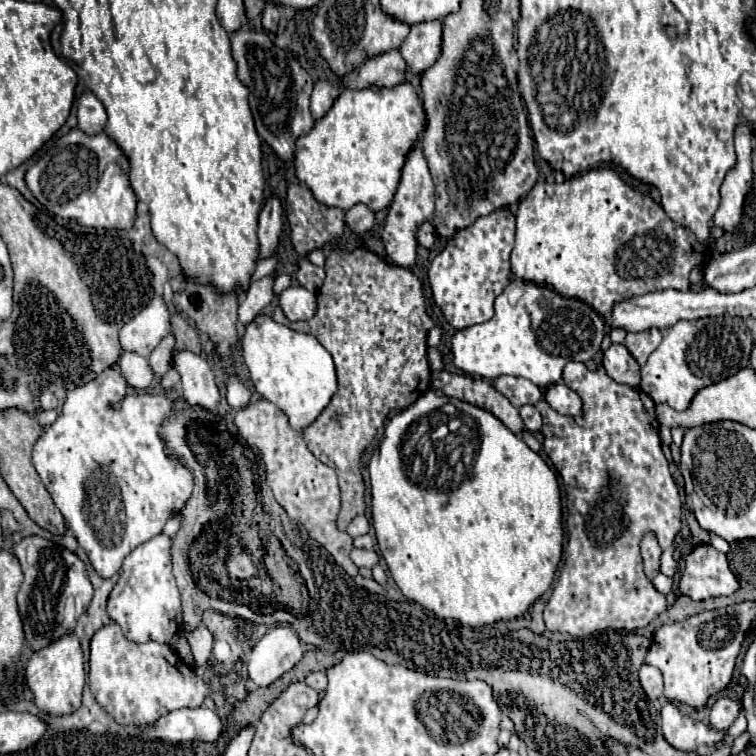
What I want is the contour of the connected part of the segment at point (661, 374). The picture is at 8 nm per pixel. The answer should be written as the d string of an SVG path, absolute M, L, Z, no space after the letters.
M700 318L680 320L664 332L662 344L650 354L642 366L640 388L658 404L666 402L670 408L682 412L690 406L698 390L716 384L748 366L752 352L752 336L742 318Z

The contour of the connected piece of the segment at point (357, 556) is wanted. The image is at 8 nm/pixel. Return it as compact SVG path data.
M354 548L352 550L352 554L350 554L350 558L352 558L352 562L358 566L358 568L372 568L376 562L378 562L378 554L374 552L374 550L358 550L358 548Z

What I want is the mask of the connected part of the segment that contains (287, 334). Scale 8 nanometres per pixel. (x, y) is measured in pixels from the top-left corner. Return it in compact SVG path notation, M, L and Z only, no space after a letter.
M256 316L246 326L242 336L242 356L258 394L286 412L290 426L298 432L308 428L318 418L338 390L338 378L330 352L314 336L276 324L270 316Z

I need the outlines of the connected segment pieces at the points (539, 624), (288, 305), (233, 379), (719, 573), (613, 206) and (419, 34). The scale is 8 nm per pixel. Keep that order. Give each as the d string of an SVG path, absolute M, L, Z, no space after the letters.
M538 600L536 604L534 604L534 608L532 608L532 624L530 624L530 628L536 632L536 634L542 634L546 628L544 628L544 620L542 620L542 610L544 610L544 604L542 604L542 600Z
M290 286L280 294L278 306L286 314L286 318L292 322L308 320L316 312L316 296L314 296L314 292L308 292L302 286Z
M240 372L226 376L226 398L234 410L240 410L242 406L250 404L250 396L250 388L244 384Z
M700 544L684 558L680 592L692 600L728 596L736 592L738 582L729 567L726 554L710 544Z
M610 168L590 170L564 184L536 182L516 208L516 246L510 256L512 274L526 282L554 286L554 290L566 294L566 298L582 298L582 302L590 302L604 318L610 316L612 304L624 298L668 288L688 290L690 270L696 264L702 266L706 260L706 246L700 244L690 230L672 222L650 196L628 188Z
M438 20L410 26L410 34L400 46L400 54L412 74L422 74L440 56L442 24Z

